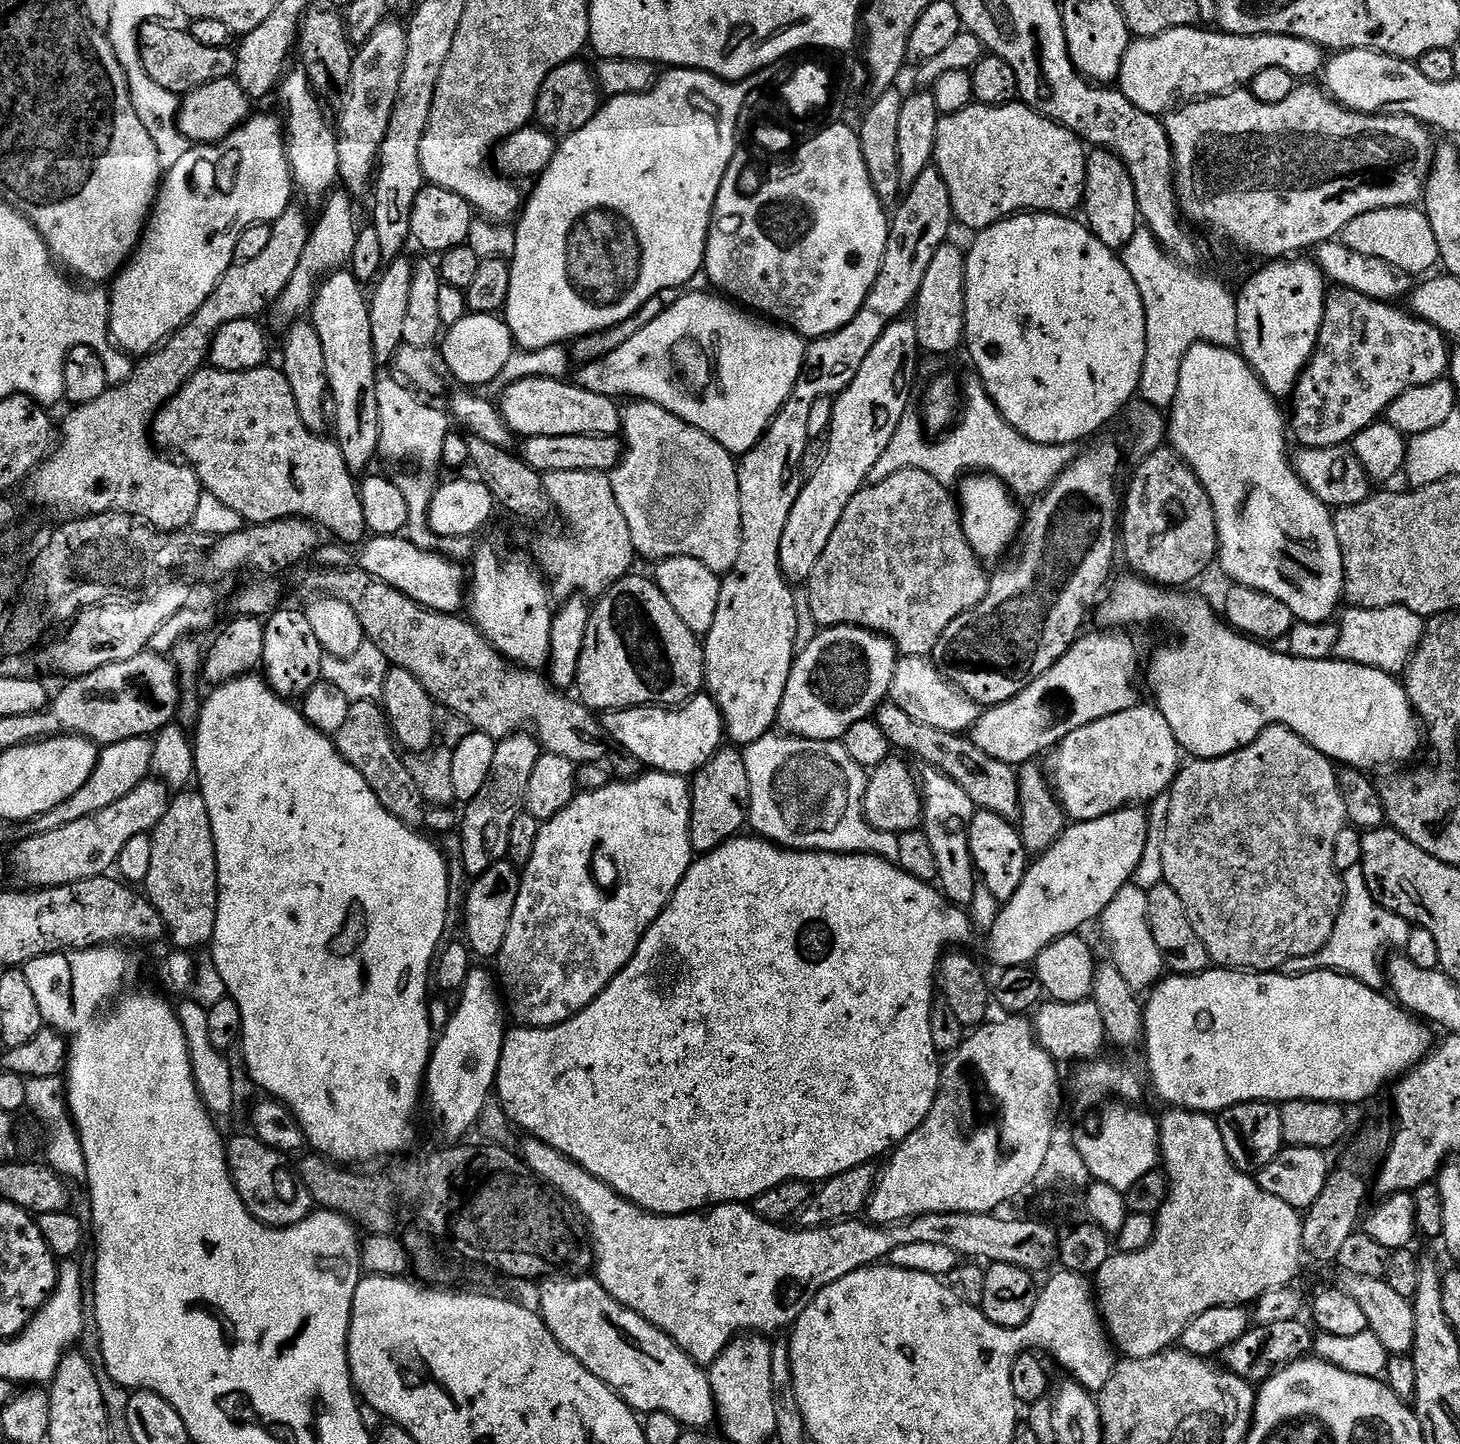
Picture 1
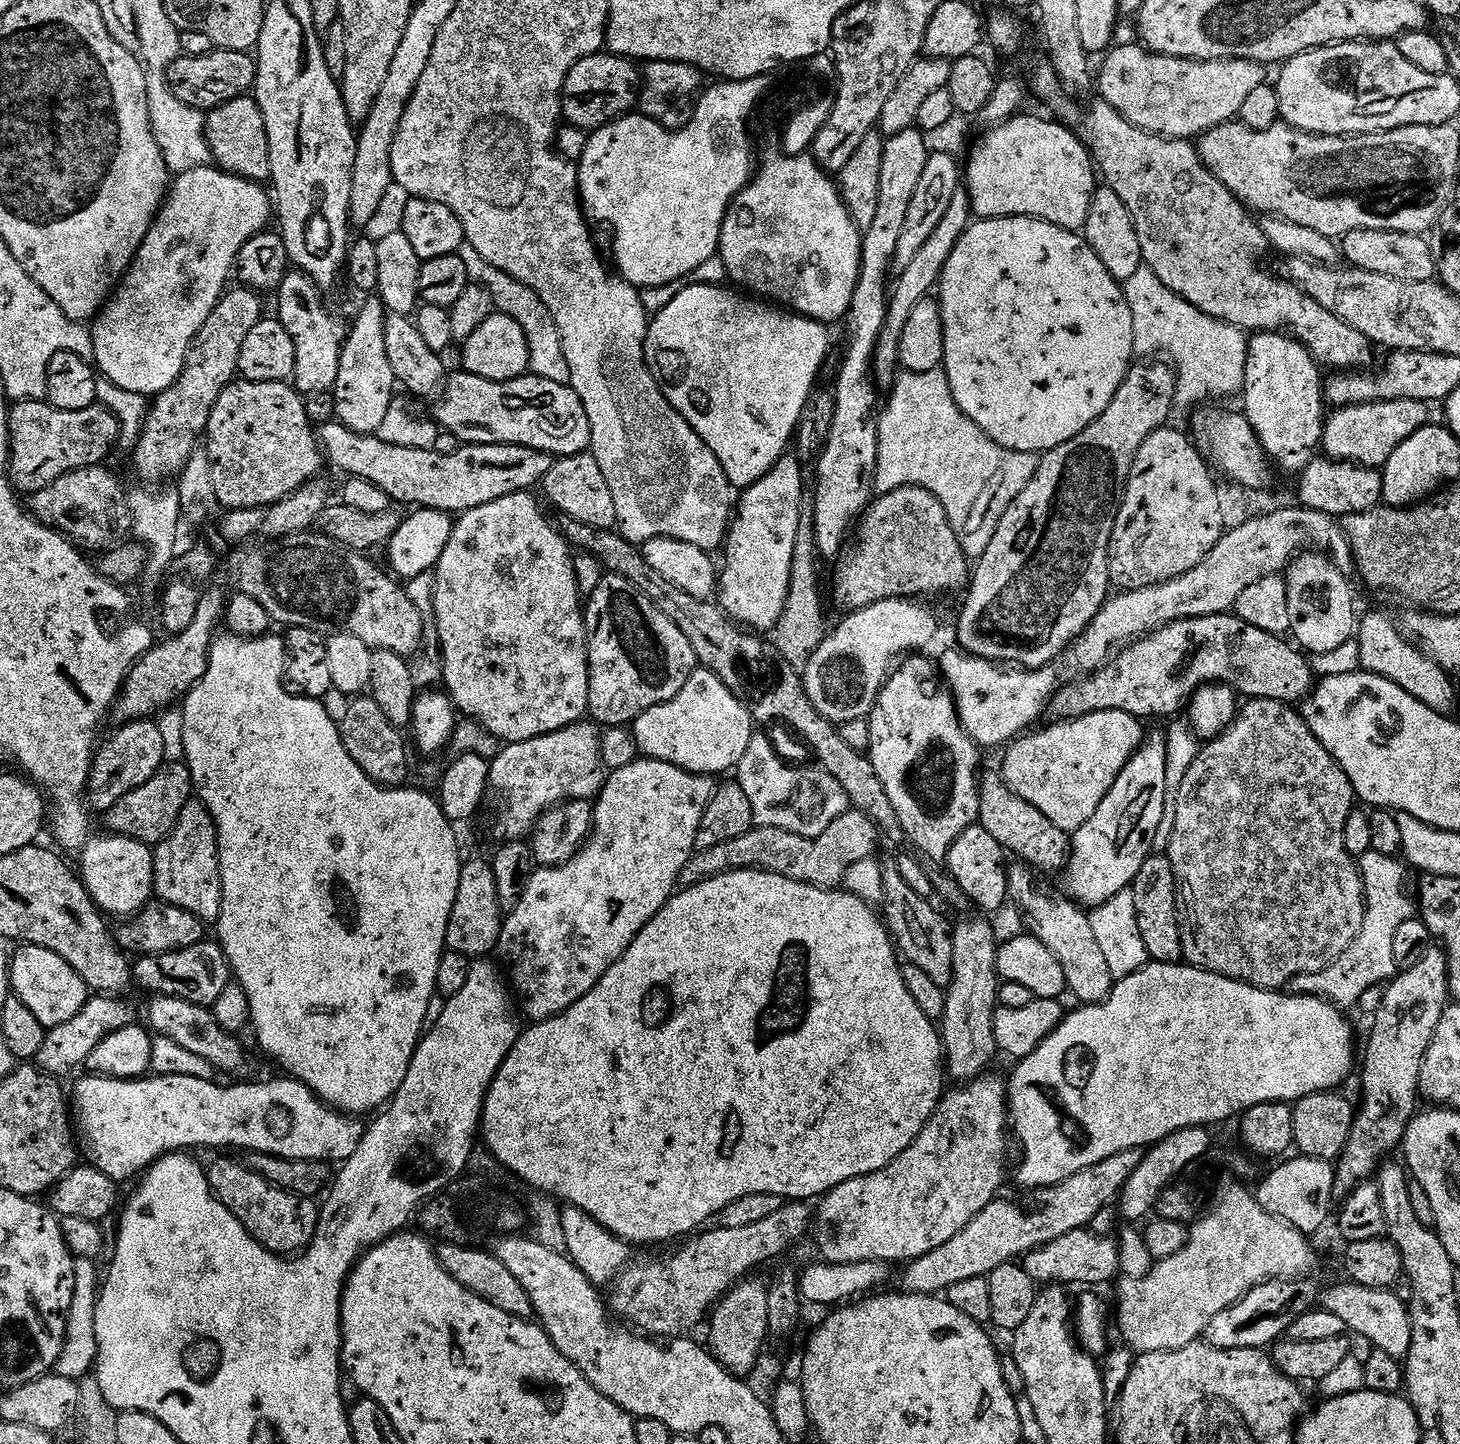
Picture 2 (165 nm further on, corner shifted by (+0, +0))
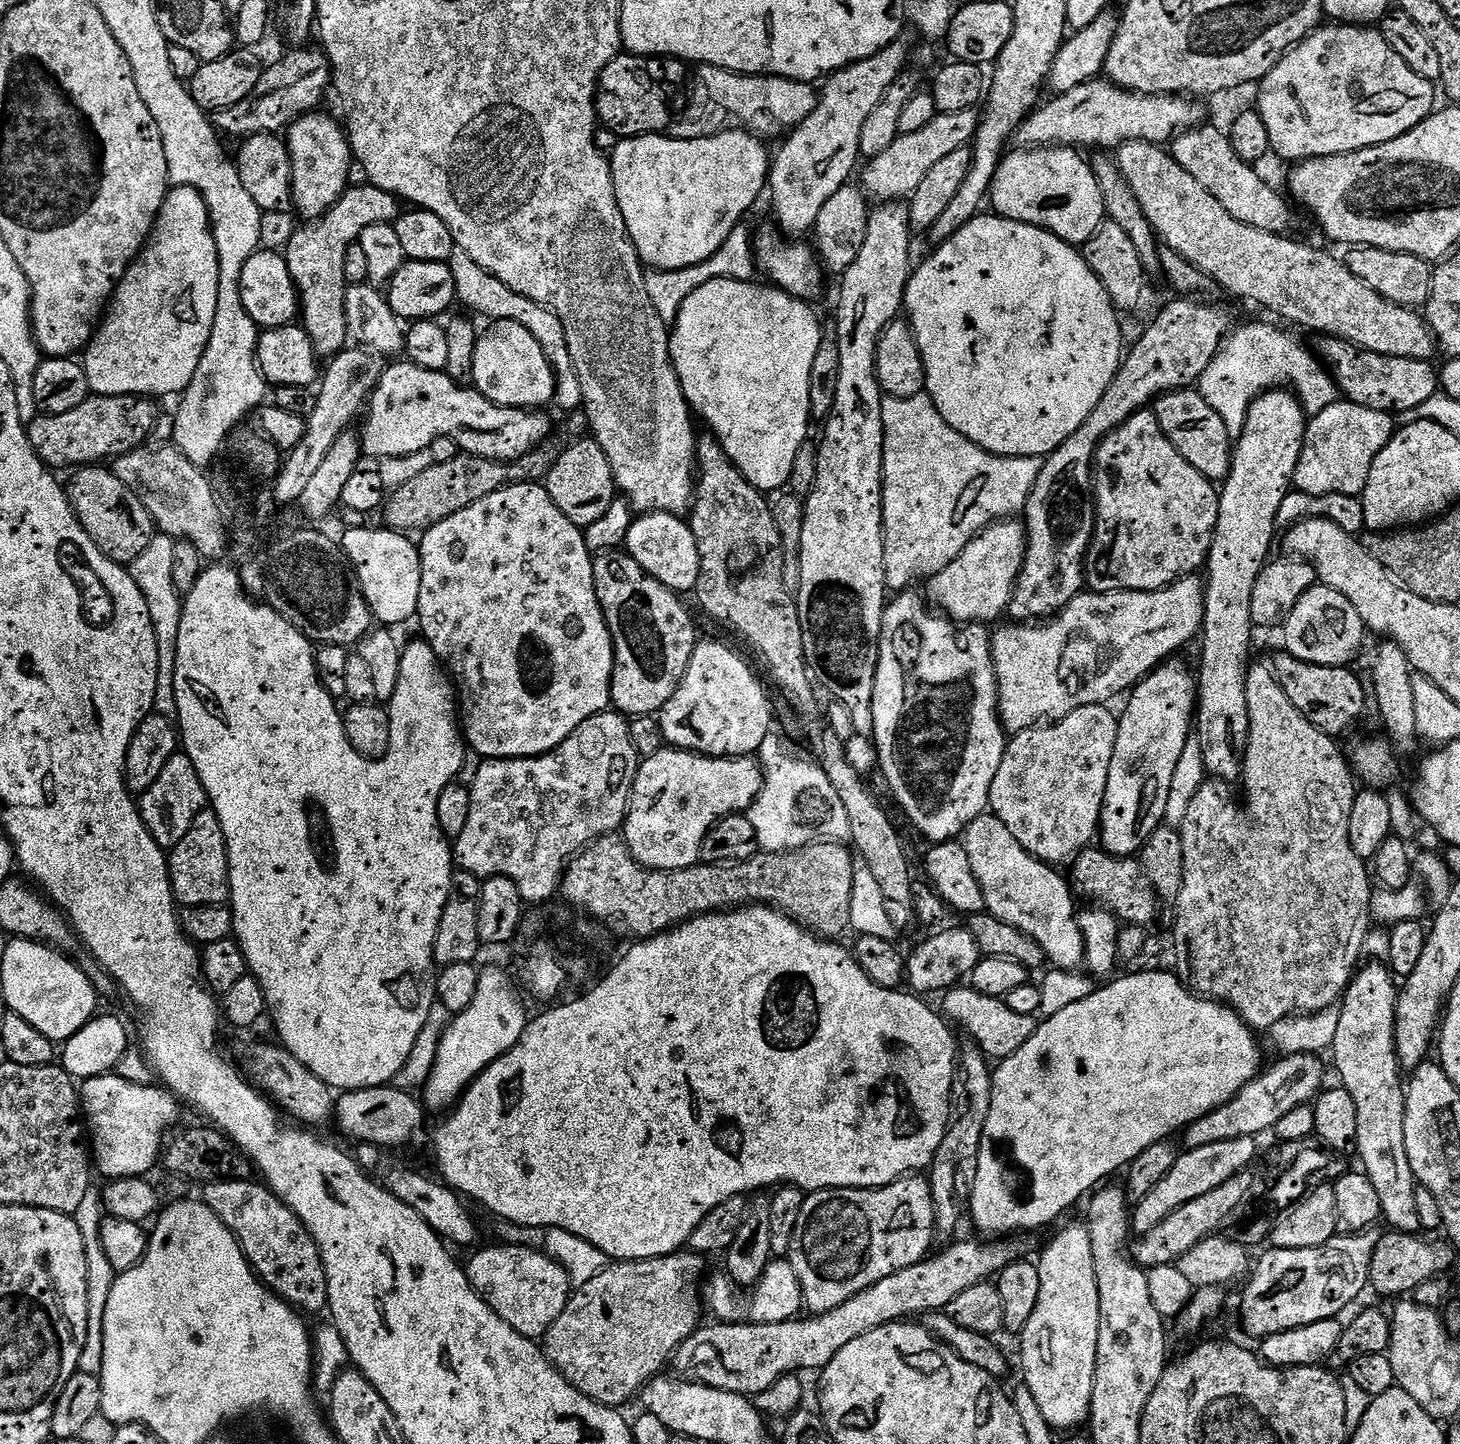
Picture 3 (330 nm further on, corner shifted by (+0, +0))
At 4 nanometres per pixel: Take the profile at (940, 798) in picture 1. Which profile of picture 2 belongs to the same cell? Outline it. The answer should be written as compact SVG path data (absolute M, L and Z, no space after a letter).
M924 654L909 655L903 663L893 667L867 722L870 746L866 755L872 761L878 778L882 778L886 798L890 798L894 814L898 814L905 837L909 841L912 839L917 848L915 851L921 857L929 856L927 859L932 862L947 861L950 846L958 842L958 834L980 819L980 781L976 767L980 764L982 749L964 732L956 713L956 702L940 675L939 667L933 661L931 664Z

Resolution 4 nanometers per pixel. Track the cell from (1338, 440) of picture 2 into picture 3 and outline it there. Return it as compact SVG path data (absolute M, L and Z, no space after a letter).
M1349 400L1326 406L1308 420L1301 457L1294 470L1295 491L1308 495L1344 495L1359 497L1363 493L1374 458L1392 441L1393 417L1386 412L1351 404Z

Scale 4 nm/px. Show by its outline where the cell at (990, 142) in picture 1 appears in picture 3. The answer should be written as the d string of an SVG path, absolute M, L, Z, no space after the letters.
M1072 146L1026 148L1015 151L1009 151L996 167L990 193L991 211L997 216L1003 216L1006 220L1038 226L1042 230L1053 232L1055 236L1062 238L1067 244L1083 246L1106 219L1102 190L1098 190L1098 178L1094 178L1091 163L1087 159L1083 160L1076 153L1079 151Z

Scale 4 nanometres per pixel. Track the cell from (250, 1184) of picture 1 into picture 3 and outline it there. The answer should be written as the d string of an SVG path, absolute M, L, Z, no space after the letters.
M219 1178L205 1183L202 1202L214 1210L214 1214L218 1214L220 1221L234 1234L244 1251L244 1257L252 1265L252 1271L275 1296L281 1296L301 1313L323 1313L328 1307L328 1279L320 1257L320 1247L296 1217L294 1210L280 1201L267 1184L255 1182L252 1178Z

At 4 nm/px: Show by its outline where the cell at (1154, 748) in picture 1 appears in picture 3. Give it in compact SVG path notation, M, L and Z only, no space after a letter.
M1102 704L1082 706L1066 718L1047 726L1027 728L1007 741L1002 766L998 766L994 786L990 786L990 812L998 817L1006 830L1010 830L1010 834L1014 834L1014 838L1018 838L1031 856L1038 857L1045 864L1067 865L1097 839L1110 778L1110 762L1118 738L1118 716L1110 709Z

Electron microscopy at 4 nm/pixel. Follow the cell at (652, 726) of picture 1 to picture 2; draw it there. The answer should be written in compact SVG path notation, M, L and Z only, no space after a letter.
M697 667L670 702L647 708L630 727L641 757L665 760L667 764L709 778L715 777L715 772L739 769L754 735L754 721L748 707L713 672L702 667Z

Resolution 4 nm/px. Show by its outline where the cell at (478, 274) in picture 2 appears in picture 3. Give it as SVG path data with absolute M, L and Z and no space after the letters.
M459 250L453 252L450 267L454 274L457 301L461 305L464 303L470 311L485 316L485 321L509 320L518 322L518 326L526 326L526 330L530 330L530 334L538 338L538 346L542 346L542 354L546 354L552 367L556 379L555 407L560 407L564 414L581 411L584 407L582 382L578 382L578 370L574 370L574 361L570 358L570 346L566 346L566 330L562 330L562 322L558 314L545 308L543 304L535 304L530 298L510 290L510 286L498 282L498 278L482 270L482 266L478 266L478 262L470 258L470 254Z

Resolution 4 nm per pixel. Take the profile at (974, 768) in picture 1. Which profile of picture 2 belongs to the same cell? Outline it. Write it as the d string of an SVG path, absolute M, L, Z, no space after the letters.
M999 771L988 772L979 777L980 781L980 819L979 823L989 834L1004 847L1005 853L1011 854L1017 861L1040 872L1063 873L1068 867L1068 856L1072 853L1069 833L1063 832L1042 810L1030 806L1026 798L1018 798L1014 790L1004 781Z

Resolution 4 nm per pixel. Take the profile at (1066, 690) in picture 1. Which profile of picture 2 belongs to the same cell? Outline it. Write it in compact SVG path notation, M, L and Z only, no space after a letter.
M1234 612L1224 613L1222 615L1203 615L1202 618L1190 618L1190 619L1178 619L1172 623L1168 623L1164 627L1160 627L1158 630L1151 632L1148 636L1141 637L1139 640L1133 640L1131 644L1120 649L1103 668L1099 668L1097 672L1085 675L1077 684L1065 683L1063 687L1057 691L1053 696L1050 705L1051 715L1054 716L1057 721L1074 720L1082 715L1088 715L1094 711L1108 711L1108 710L1120 710L1125 711L1126 714L1139 717L1147 720L1147 718L1154 718L1156 716L1168 716L1167 718L1177 715L1180 711L1189 703L1192 696L1195 695L1197 689L1204 687L1208 683L1221 683L1226 684L1232 688L1239 695L1243 694L1249 699L1259 700L1280 700L1286 704L1295 705L1303 703L1307 699L1309 693L1312 692L1316 684L1316 677L1313 674L1309 659L1299 650L1296 649L1290 642L1286 642L1281 636L1267 634L1264 630L1259 630L1256 626L1251 626L1248 622L1243 622L1238 618Z

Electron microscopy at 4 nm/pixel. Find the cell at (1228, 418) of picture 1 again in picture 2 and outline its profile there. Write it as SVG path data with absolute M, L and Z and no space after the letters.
M1313 550L1295 557L1286 569L1286 579L1288 581L1288 597L1290 598L1291 635L1296 636L1295 643L1305 653L1337 650L1342 643L1353 639L1358 628L1358 615L1356 616L1356 604L1352 601L1352 588L1348 585L1349 577L1337 570L1327 555Z

